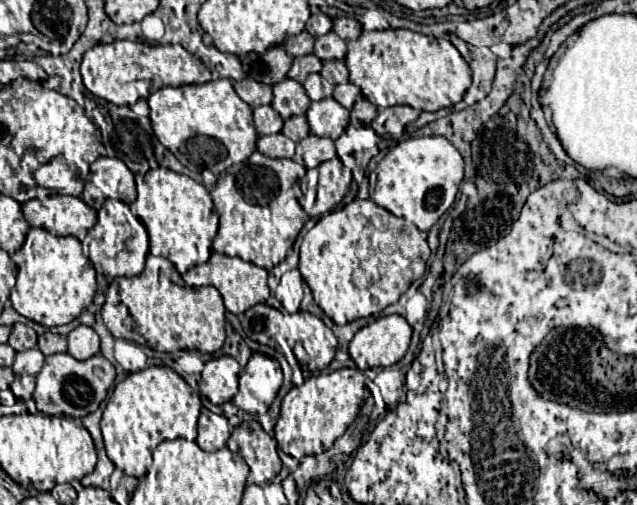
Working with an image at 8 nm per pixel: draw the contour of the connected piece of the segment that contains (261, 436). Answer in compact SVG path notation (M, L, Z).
M256 419L244 421L232 431L228 439L228 449L236 449L248 463L248 485L264 485L266 481L274 479L282 469L276 441L262 429Z

